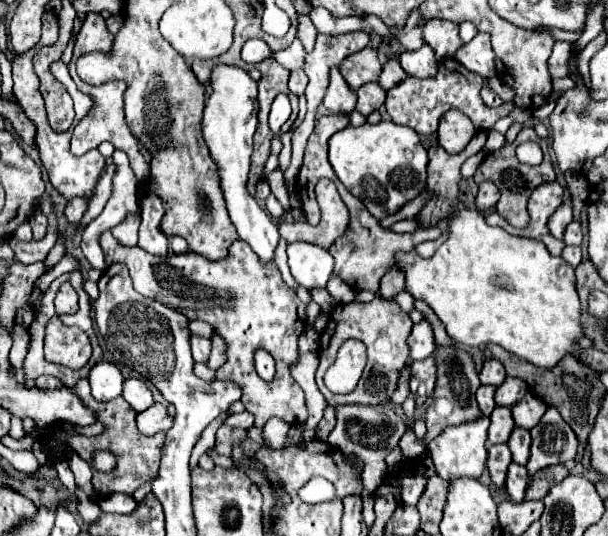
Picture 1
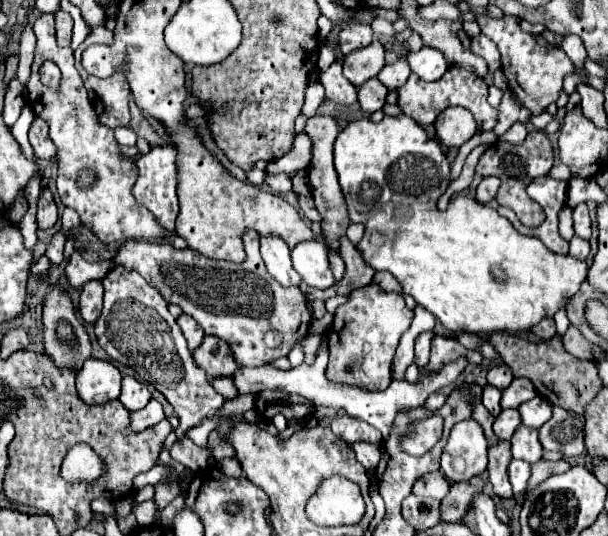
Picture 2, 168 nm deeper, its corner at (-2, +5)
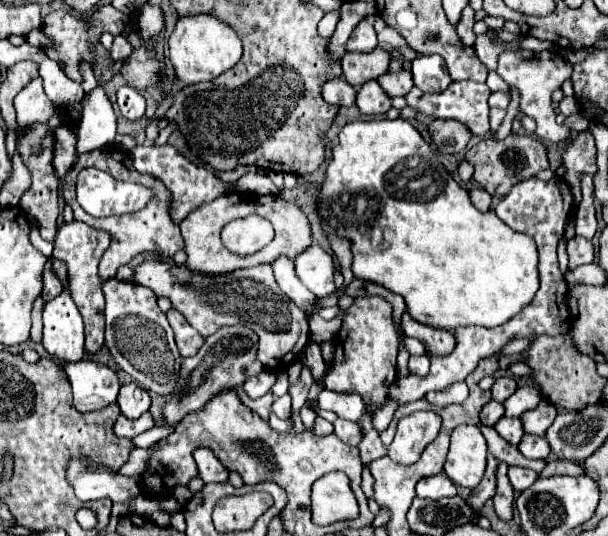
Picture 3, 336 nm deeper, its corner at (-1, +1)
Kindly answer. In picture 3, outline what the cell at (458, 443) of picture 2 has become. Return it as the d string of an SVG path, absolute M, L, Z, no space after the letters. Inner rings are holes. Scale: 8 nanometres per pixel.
M457 426L451 434L451 446L445 462L445 474L451 482L473 490L485 474L487 444L477 426Z

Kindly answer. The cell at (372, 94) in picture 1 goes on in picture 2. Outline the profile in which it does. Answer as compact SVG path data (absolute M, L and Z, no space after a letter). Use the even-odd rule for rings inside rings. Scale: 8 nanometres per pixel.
M370 78L366 80L360 88L358 88L358 102L360 102L360 108L364 112L376 112L380 110L384 104L386 104L386 94L388 94L388 88L378 80L378 78Z

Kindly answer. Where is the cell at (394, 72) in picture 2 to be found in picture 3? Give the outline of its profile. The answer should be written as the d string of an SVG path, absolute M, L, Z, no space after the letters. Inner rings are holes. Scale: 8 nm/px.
M401 70L401 72L387 72L381 78L377 78L377 82L381 84L381 88L393 98L393 96L405 96L411 88L413 88L413 78L409 70Z

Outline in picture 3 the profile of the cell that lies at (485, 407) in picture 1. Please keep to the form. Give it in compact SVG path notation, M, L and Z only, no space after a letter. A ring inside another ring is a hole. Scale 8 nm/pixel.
M489 400L481 410L481 424L493 426L501 416L503 416L503 404Z

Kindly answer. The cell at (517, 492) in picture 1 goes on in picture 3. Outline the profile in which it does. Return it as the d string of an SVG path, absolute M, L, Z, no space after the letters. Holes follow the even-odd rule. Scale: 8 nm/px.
M509 466L509 480L511 480L511 486L515 488L515 492L523 492L537 480L537 472L519 468L519 466Z

